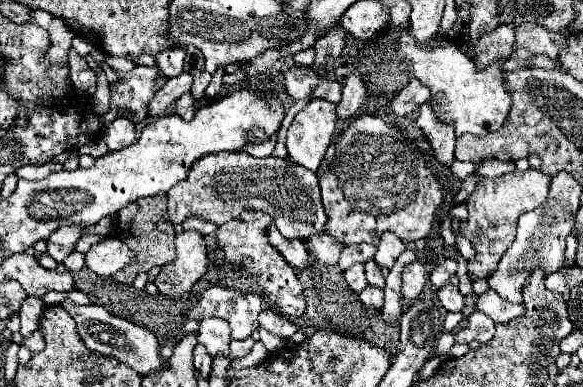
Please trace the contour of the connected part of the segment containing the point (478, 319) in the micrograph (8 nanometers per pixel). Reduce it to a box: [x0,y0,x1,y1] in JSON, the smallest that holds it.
[455,312,495,344]

